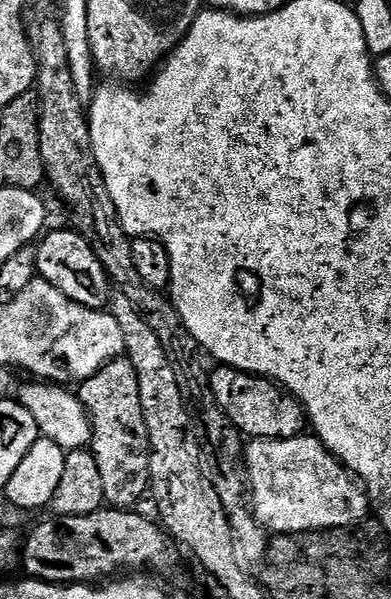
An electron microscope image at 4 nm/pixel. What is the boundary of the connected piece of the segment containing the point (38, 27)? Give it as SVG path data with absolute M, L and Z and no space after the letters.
M29 19L26 27L28 41L36 59L34 91L40 98L40 157L47 179L50 184L52 180L57 194L72 207L71 227L94 250L98 262L102 262L102 266L108 271L109 281L114 285L115 291L126 294L126 298L134 302L136 309L144 315L150 330L154 330L154 334L158 334L158 339L162 341L166 358L170 358L170 366L174 366L174 374L178 374L178 390L182 390L182 402L186 402L186 410L190 414L192 425L196 427L204 472L210 482L214 482L218 498L222 498L222 506L228 515L236 547L240 549L245 561L263 561L268 554L270 533L264 525L256 521L256 515L252 512L248 474L244 471L245 437L234 426L234 422L230 422L226 410L218 406L209 369L204 369L204 364L200 361L202 349L190 330L186 330L171 299L163 291L146 286L138 270L134 270L133 237L122 226L120 211L114 206L114 198L110 198L110 190L106 190L104 175L96 161L86 110L80 103L70 78L66 38L62 38L59 19Z

